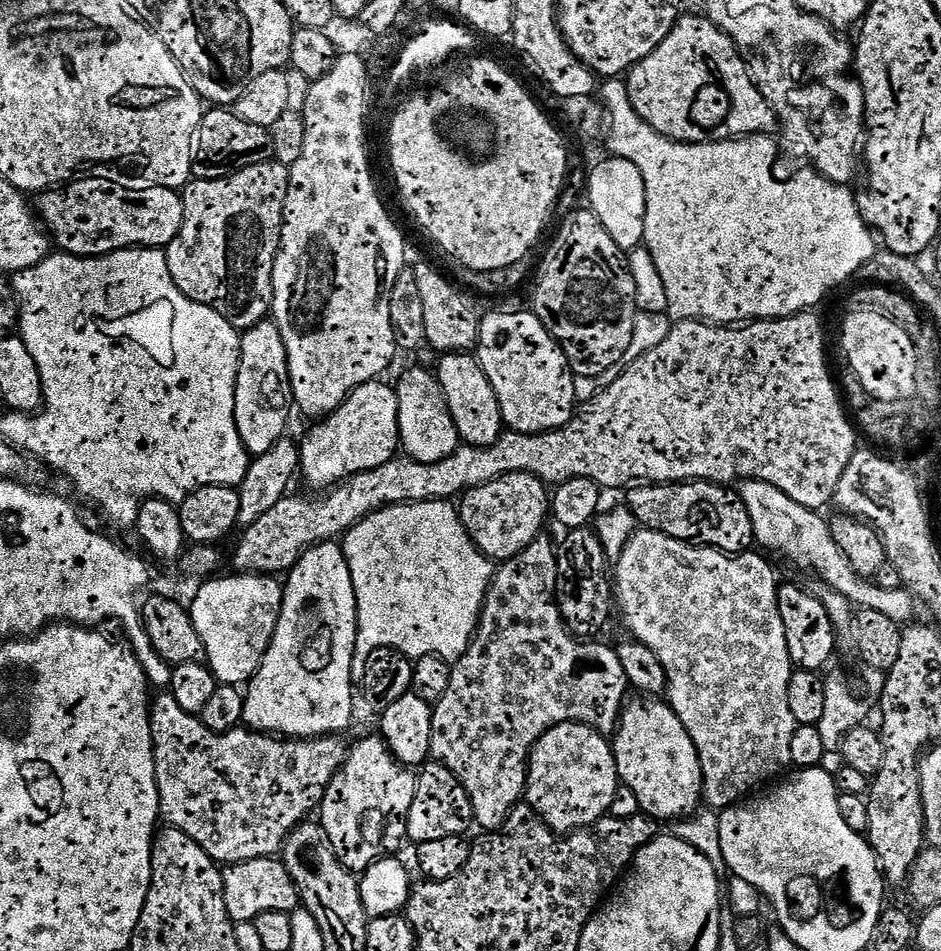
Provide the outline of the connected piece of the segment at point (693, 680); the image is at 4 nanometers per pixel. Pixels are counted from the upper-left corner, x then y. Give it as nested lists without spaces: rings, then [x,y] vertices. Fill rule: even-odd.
[[[636,530],[628,540],[619,559],[614,564],[614,586],[618,591],[618,606],[624,610],[628,619],[628,628],[633,632],[639,643],[645,644],[653,654],[660,659],[664,671],[670,674],[670,703],[678,718],[686,726],[690,738],[700,755],[700,765],[704,770],[704,795],[716,807],[723,810],[730,804],[735,804],[741,798],[747,797],[753,790],[759,789],[763,780],[779,774],[783,768],[793,767],[790,754],[790,742],[794,742],[794,734],[798,727],[794,718],[794,710],[790,710],[790,678],[794,665],[790,658],[790,650],[786,646],[786,626],[780,613],[780,593],[776,572],[760,556],[753,554],[729,554],[718,548],[701,546],[695,542],[675,540],[664,532],[651,530]]]

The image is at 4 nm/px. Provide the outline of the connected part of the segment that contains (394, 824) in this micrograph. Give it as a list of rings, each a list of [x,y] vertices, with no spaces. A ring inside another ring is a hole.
[[[379,734],[366,737],[357,748],[351,749],[348,759],[324,791],[324,800],[318,809],[318,823],[326,830],[338,858],[349,870],[363,874],[376,860],[395,853],[392,851],[396,843],[405,839],[408,830],[408,811],[414,802],[416,777],[415,771],[401,766],[393,759],[384,737]]]

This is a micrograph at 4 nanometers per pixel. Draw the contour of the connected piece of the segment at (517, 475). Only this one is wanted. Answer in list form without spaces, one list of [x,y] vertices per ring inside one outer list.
[[[511,472],[499,476],[497,480],[486,482],[477,488],[470,488],[463,493],[458,504],[460,521],[470,534],[477,548],[493,562],[503,562],[511,556],[517,556],[530,542],[534,542],[545,531],[544,523],[550,520],[550,488],[540,477],[529,472]]]

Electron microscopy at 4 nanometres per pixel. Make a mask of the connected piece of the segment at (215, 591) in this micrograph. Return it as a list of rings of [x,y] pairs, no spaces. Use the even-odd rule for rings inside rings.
[[[252,574],[231,575],[221,575],[201,583],[204,585],[197,590],[190,611],[194,630],[198,630],[204,643],[206,663],[217,681],[244,686],[260,669],[262,658],[270,646],[280,617],[284,590],[281,581],[272,574],[259,578]]]

